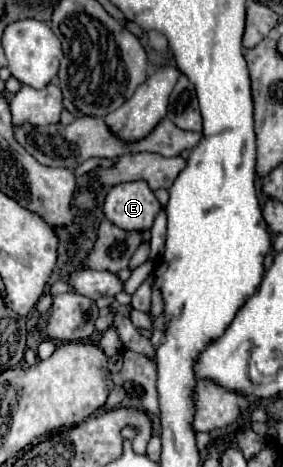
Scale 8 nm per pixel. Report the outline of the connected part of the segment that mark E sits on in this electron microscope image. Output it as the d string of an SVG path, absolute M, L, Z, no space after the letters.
M143 180L113 186L101 204L101 212L105 214L105 218L127 232L151 230L159 210L159 200Z

